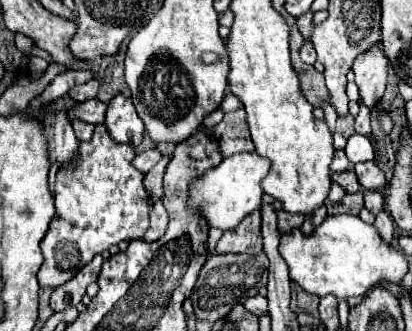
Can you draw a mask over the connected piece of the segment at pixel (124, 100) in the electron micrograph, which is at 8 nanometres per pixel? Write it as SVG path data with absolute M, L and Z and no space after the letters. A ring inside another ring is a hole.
M118 93L108 103L104 125L108 127L112 139L120 141L120 143L138 145L142 139L142 133L144 133L144 125L140 121L130 97L126 97L124 93Z

